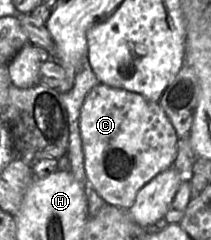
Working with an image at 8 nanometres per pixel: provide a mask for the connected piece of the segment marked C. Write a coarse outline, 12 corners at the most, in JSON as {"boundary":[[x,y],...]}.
{"boundary":[[102,83],[80,113],[84,168],[131,208],[173,166],[158,102]]}

